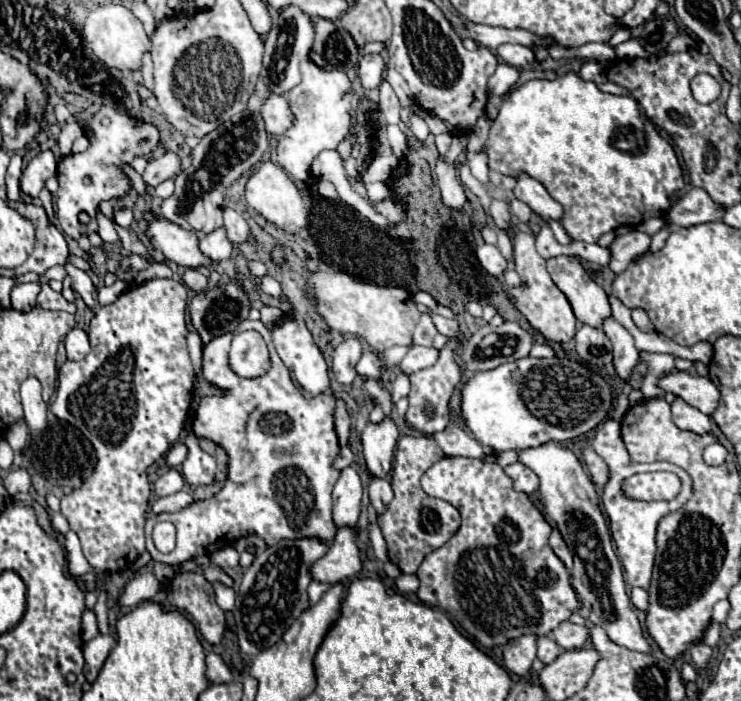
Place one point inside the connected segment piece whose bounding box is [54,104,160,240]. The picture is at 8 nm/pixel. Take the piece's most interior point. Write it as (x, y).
(116, 136)

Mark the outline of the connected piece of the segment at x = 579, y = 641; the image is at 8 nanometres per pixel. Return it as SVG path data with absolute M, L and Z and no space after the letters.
M562 622L558 628L552 630L552 636L562 648L572 650L572 648L582 648L590 634L588 634L586 626L578 626L578 624L572 624L572 622Z

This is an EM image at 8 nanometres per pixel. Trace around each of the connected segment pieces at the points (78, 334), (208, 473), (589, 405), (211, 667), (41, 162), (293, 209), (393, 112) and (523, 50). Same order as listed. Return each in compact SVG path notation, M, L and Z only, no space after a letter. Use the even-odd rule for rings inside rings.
M82 328L70 330L66 334L66 338L64 338L64 346L66 346L68 360L82 360L90 352L88 336L86 336L86 332Z
M193 418L188 419L184 444L188 446L188 458L182 464L182 474L188 484L204 486L216 482L216 460L214 456L206 454L198 446L198 438L192 429Z
M520 358L518 362L502 364L494 370L476 372L462 390L462 416L472 434L496 452L526 450L546 442L572 440L596 428L612 410L610 384L588 366L568 358ZM526 394L532 394L532 410L526 406Z
M210 652L210 654L206 656L206 664L208 664L206 676L208 676L208 680L210 680L212 684L226 684L226 682L232 682L232 680L234 680L232 670L224 664L224 660L222 660L218 654Z
M52 150L36 154L22 174L22 192L30 198L36 198L44 188L44 182L56 174L56 156Z
M264 162L248 180L246 184L246 202L260 212L268 222L284 228L290 234L302 234L308 222L308 206L304 196L298 192L294 180L276 164Z
M384 80L380 84L380 92L378 92L378 102L380 102L380 110L384 112L388 124L400 124L400 102L392 90L392 86Z
M502 44L496 48L496 54L514 68L528 68L534 62L534 52L520 44Z

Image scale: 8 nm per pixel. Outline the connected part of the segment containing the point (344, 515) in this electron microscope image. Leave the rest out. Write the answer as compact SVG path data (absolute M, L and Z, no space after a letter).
M348 466L340 472L340 478L332 492L334 498L334 522L338 528L356 526L360 516L360 500L362 500L362 482L358 472Z

